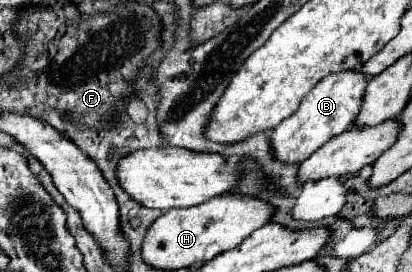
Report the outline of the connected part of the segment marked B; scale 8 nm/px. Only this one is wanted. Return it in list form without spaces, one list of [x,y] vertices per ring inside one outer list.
[[[343,70],[325,76],[301,102],[301,106],[285,118],[275,130],[269,134],[273,152],[283,162],[303,162],[309,158],[317,148],[321,148],[329,138],[345,132],[355,124],[357,114],[361,112],[365,88],[371,76],[363,74],[361,70]]]

